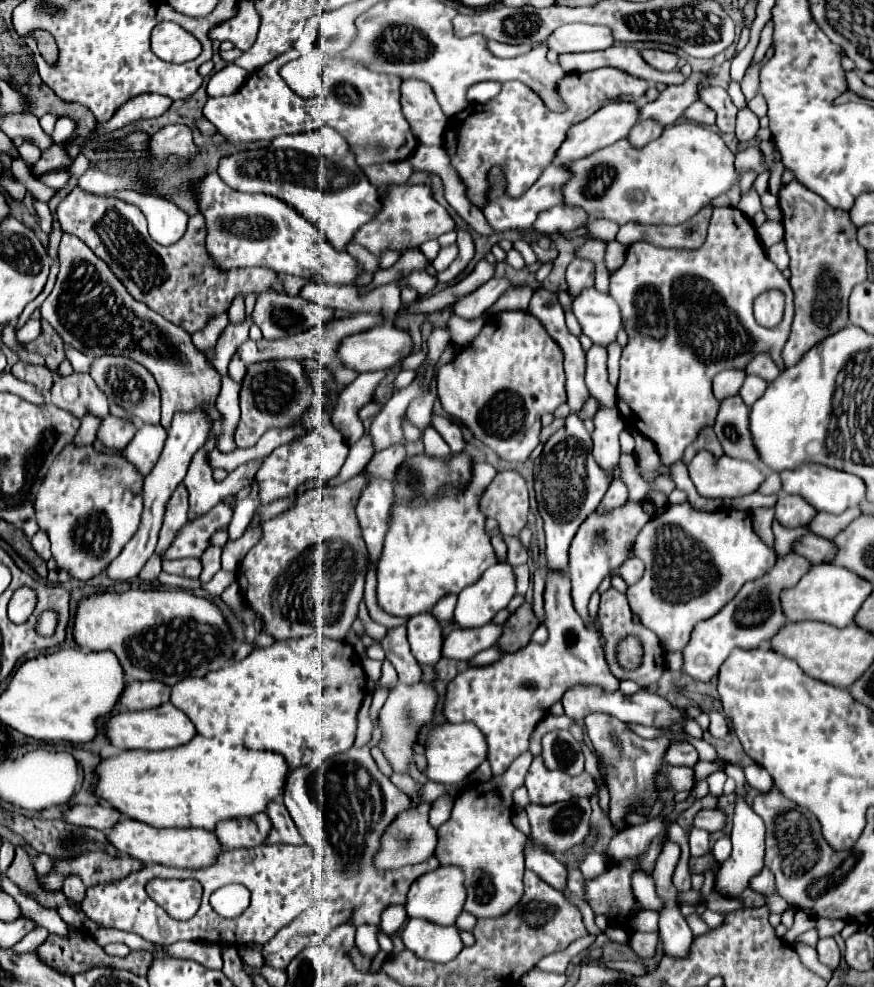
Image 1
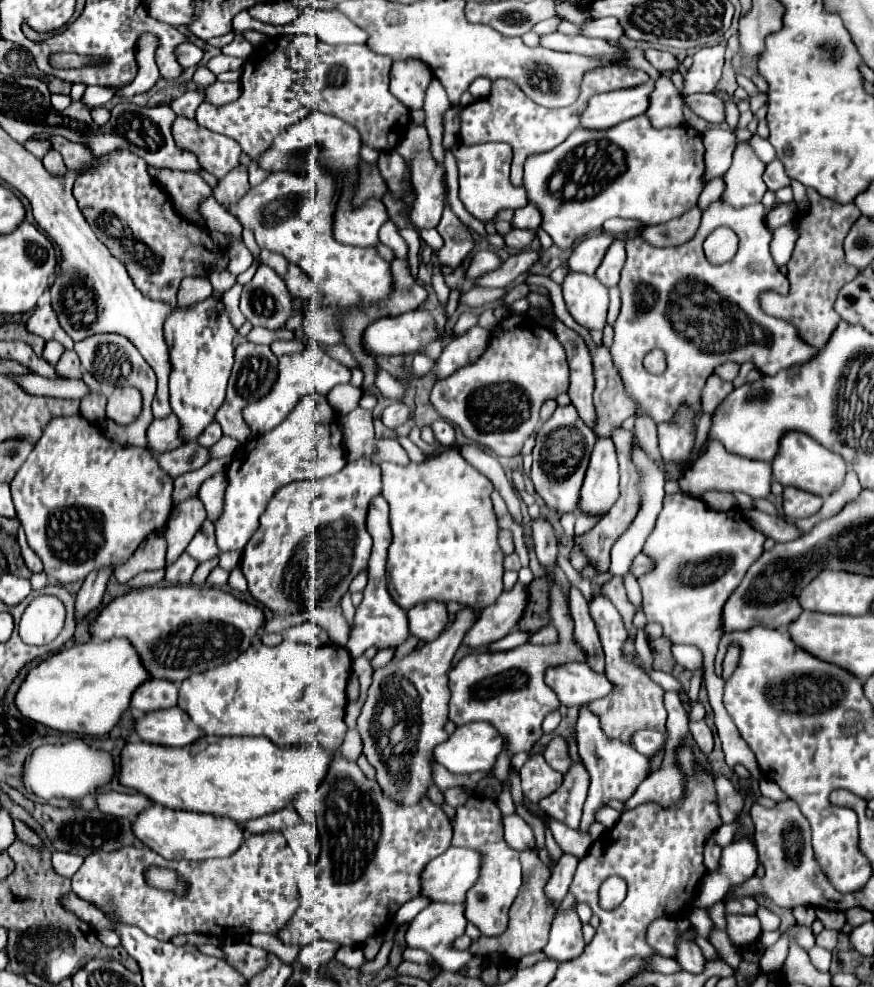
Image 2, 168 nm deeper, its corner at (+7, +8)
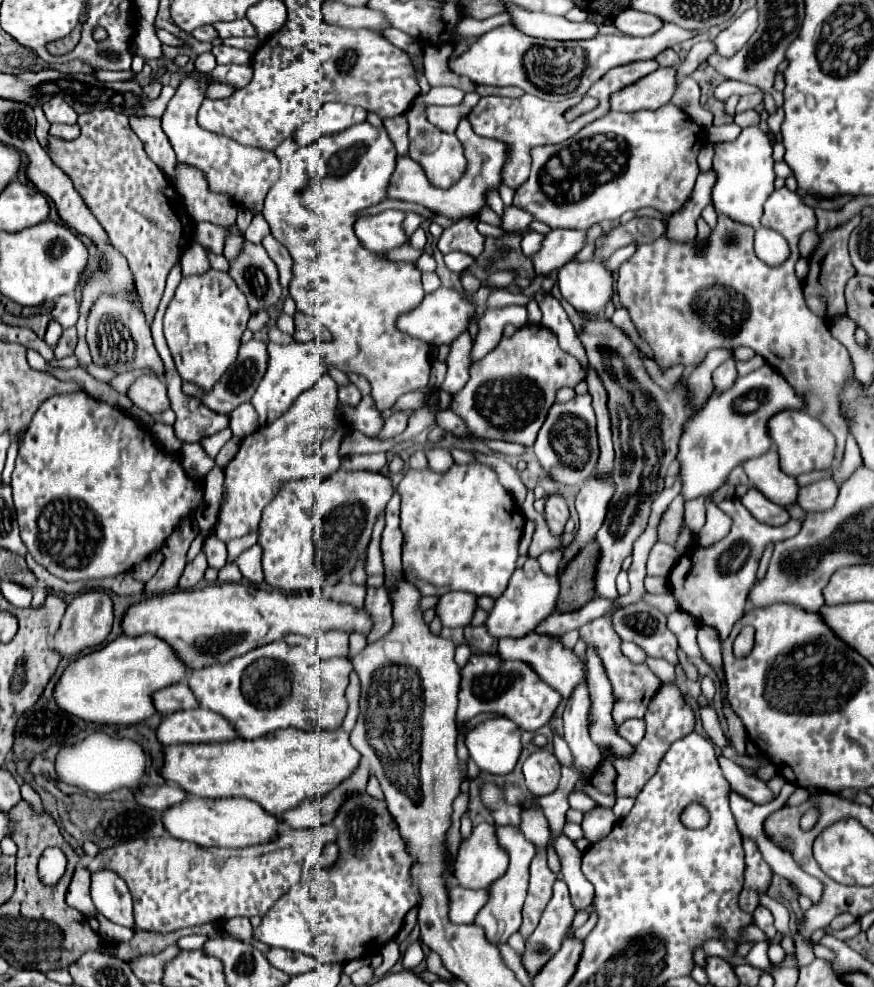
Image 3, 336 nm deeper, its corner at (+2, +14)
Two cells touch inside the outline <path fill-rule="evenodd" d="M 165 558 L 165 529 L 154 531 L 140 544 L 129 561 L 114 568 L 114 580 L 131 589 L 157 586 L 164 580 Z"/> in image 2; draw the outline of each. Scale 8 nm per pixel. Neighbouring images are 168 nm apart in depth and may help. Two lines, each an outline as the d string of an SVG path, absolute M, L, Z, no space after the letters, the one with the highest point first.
M165 529L154 531L131 555L124 565L115 567L114 580L124 584L138 574L165 567L166 540Z
M158 569L154 571L146 571L134 576L126 583L126 586L131 589L139 589L144 587L157 586L159 582L164 580L165 569Z

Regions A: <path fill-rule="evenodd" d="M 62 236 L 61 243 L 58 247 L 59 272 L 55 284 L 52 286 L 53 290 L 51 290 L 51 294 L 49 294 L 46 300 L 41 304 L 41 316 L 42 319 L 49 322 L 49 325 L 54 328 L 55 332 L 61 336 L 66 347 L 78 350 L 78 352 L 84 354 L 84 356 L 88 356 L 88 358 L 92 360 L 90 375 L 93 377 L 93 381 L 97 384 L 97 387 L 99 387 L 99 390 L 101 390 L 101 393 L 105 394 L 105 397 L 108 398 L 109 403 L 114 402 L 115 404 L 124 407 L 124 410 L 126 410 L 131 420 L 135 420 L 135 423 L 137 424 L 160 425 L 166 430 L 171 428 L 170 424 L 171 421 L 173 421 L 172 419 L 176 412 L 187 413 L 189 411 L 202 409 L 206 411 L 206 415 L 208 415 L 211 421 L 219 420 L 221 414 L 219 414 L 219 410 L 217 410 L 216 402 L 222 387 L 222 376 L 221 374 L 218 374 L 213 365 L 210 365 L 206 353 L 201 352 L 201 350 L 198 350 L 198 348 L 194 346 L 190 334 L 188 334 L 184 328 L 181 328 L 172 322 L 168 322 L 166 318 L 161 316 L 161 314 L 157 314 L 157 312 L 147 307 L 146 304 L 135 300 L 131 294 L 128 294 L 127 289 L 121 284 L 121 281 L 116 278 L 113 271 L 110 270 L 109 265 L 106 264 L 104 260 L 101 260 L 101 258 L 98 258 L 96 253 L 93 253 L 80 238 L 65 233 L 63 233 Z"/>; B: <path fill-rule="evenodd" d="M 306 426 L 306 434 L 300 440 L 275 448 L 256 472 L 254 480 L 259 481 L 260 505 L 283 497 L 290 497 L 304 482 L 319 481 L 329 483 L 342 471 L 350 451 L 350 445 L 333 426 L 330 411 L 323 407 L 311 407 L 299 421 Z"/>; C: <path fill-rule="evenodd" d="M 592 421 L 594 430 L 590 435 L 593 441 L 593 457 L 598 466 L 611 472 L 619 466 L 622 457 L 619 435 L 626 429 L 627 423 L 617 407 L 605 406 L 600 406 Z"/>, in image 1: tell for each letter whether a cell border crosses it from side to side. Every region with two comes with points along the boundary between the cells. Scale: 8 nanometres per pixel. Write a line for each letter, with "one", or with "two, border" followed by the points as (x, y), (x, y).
A: two, border (92, 361), (109, 354), (123, 355), (140, 363), (152, 375), (159, 389), (160, 424)
B: one
C: one

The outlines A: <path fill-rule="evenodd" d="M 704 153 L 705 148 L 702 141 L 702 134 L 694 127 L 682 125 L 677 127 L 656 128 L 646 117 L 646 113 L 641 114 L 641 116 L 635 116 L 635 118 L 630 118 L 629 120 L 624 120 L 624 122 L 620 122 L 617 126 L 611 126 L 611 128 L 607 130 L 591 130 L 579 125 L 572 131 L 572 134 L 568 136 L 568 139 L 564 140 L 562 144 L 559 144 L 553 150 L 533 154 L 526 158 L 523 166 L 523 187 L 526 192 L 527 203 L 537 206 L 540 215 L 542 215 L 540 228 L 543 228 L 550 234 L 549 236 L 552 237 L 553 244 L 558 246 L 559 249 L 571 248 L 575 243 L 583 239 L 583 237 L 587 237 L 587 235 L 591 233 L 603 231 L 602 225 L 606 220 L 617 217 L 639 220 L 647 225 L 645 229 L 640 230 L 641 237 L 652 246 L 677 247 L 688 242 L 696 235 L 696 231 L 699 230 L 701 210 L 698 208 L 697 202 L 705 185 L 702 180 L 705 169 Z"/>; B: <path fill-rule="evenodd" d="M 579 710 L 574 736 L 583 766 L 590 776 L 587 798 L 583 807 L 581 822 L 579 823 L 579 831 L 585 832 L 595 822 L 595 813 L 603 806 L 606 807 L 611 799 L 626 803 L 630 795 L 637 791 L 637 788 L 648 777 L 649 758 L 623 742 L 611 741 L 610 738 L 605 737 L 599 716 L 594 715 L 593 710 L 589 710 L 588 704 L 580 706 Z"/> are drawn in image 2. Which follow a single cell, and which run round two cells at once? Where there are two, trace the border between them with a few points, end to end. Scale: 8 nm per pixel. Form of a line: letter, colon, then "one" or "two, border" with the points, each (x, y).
A: two, border (697, 205), (667, 221), (647, 225)
B: one

